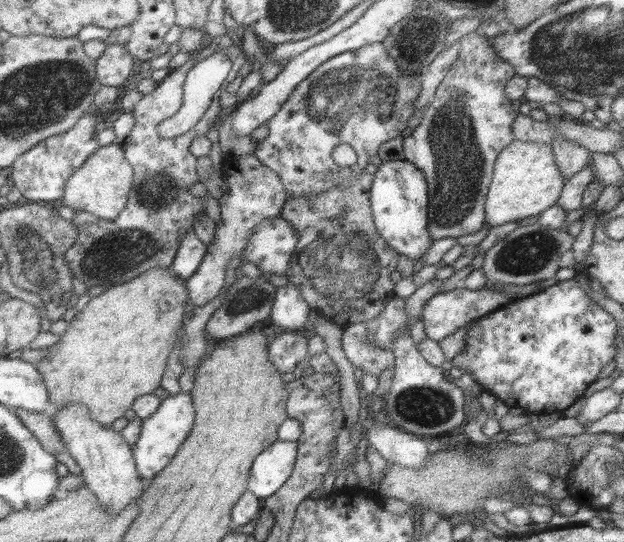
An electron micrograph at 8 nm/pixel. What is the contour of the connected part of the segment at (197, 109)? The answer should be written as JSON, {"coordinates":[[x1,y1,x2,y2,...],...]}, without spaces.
{"coordinates":[[213,53,204,60,199,61,193,65,193,68,187,72,185,79,183,79,183,85,181,87,181,107,175,115,161,120,161,123,157,124,156,132,163,139,175,139,178,135,188,131,200,117,204,114,207,109,212,96,222,84,223,80,229,73,231,63,229,59,220,53]]}

